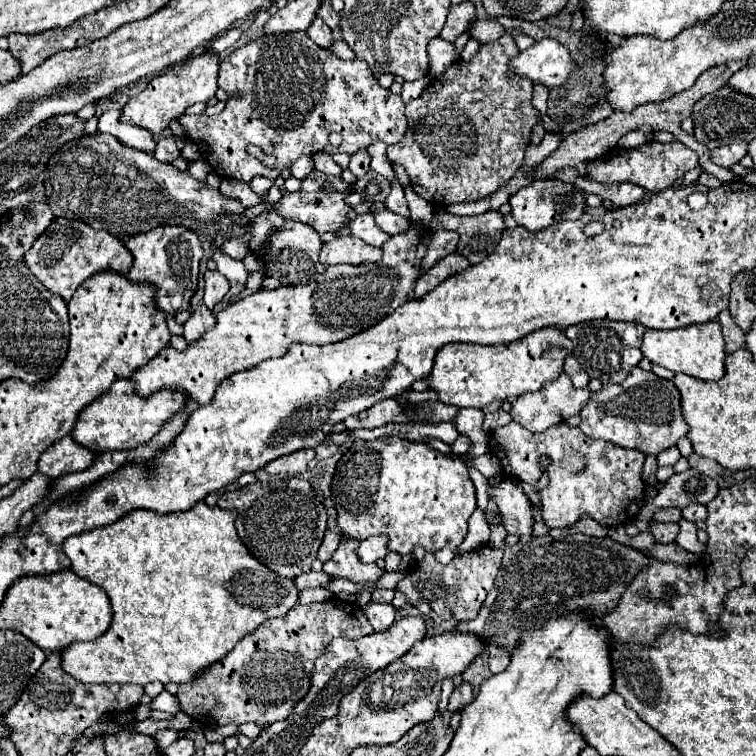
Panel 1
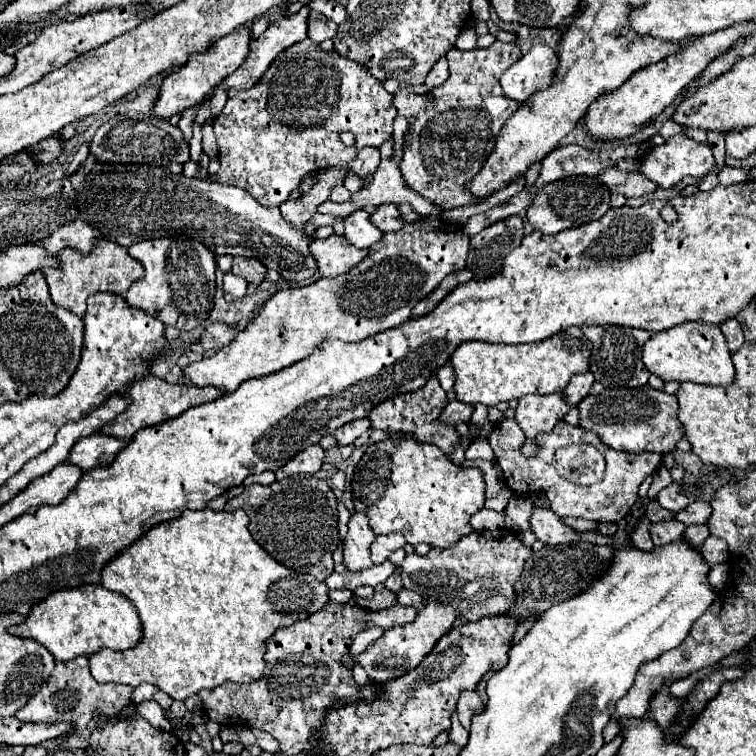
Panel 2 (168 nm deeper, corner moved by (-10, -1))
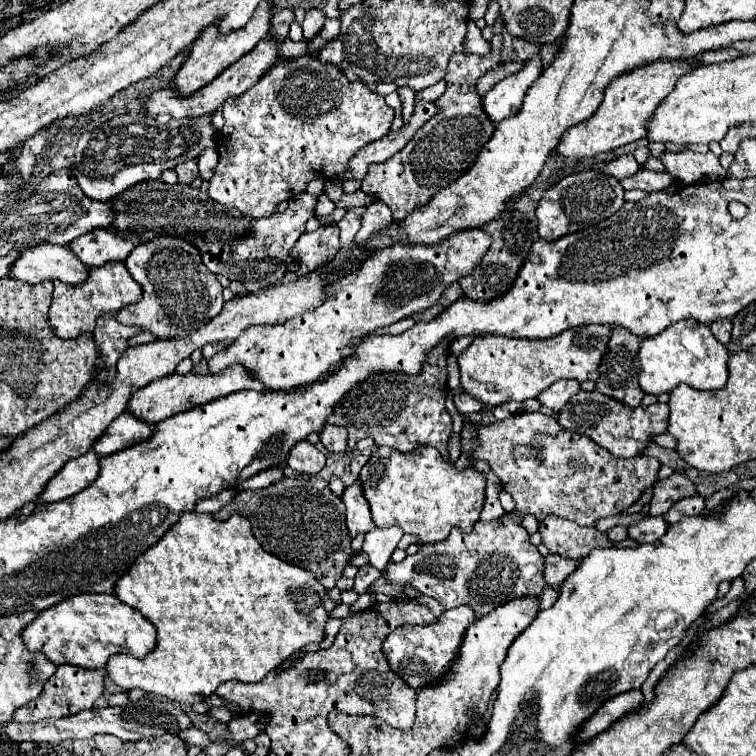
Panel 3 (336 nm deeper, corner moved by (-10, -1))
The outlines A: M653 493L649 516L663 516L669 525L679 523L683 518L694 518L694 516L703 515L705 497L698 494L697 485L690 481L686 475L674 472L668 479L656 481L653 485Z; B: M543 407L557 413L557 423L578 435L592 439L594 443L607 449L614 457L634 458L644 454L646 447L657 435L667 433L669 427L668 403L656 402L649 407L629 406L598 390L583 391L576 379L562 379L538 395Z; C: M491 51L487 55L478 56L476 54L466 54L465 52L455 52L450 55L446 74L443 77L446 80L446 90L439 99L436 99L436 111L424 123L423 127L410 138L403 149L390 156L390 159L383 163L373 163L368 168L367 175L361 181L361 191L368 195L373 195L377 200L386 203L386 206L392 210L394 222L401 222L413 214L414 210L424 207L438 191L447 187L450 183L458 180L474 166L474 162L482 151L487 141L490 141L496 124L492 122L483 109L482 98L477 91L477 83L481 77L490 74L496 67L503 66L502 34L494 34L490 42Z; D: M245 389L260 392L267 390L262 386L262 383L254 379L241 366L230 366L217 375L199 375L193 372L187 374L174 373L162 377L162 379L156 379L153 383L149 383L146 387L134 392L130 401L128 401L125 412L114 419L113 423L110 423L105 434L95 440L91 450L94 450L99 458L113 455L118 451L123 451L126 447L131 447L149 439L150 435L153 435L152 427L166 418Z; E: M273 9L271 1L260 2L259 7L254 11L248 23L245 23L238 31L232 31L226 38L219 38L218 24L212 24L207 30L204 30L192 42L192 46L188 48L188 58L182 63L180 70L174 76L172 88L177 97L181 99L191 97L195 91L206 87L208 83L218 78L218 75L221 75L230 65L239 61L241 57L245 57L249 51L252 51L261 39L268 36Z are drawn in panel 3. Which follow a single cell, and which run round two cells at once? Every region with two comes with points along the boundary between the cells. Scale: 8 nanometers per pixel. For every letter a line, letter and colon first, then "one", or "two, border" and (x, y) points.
A: two, border (698, 495), (693, 494), (680, 498), (662, 515)
B: two, border (581, 390), (575, 393), (559, 412)
C: one
D: two, border (125, 413), (135, 415), (143, 422), (148, 422), (152, 426)
E: one

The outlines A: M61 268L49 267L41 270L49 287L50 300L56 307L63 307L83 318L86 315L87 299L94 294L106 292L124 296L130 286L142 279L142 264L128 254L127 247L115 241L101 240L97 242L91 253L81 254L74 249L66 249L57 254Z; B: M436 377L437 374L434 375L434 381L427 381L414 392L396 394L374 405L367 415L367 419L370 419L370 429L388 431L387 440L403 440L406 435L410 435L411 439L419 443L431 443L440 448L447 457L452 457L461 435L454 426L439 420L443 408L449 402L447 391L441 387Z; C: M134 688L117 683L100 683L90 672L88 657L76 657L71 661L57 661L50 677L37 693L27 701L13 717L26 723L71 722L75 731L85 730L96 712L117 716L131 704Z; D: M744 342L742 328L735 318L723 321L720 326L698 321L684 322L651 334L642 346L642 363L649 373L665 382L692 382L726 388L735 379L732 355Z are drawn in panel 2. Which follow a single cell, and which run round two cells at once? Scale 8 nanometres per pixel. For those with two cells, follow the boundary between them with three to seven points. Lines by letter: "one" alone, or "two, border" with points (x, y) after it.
A: one
B: one
C: one
D: two, border (720, 326), (719, 330), (726, 341), (727, 348), (732, 354)

